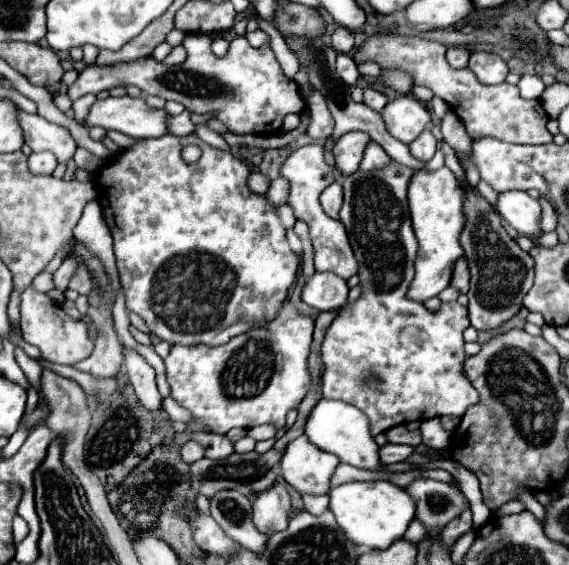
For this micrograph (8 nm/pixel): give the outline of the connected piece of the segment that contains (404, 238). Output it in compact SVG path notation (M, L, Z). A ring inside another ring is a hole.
M391 160L385 168L373 172L357 170L343 180L345 200L341 208L341 222L347 228L349 242L359 262L363 294L355 304L341 308L339 316L325 334L321 348L325 364L323 396L345 400L361 408L369 418L371 436L413 420L421 422L445 414L461 418L471 404L479 402L479 394L463 376L463 330L469 326L467 308L463 308L459 302L449 302L443 304L439 312L429 312L423 304L415 304L405 296L413 280L413 262L417 256L417 240L411 228L407 206L407 186L413 174L413 168Z

